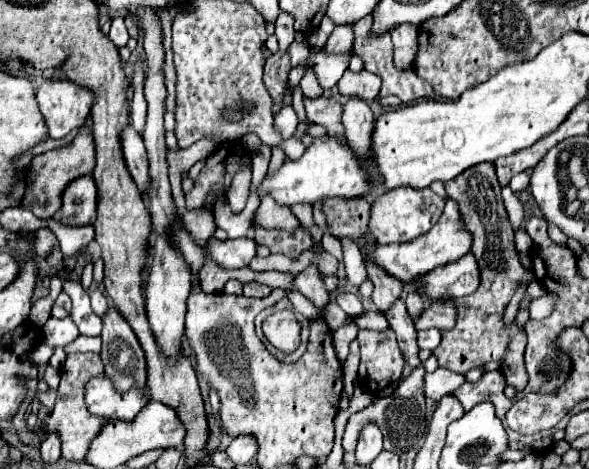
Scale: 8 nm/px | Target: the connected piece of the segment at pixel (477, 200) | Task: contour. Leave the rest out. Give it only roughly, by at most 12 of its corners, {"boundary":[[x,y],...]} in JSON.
{"boundary":[[492,162],[444,182],[474,236],[480,288],[454,302],[438,364],[504,360],[523,391],[526,335],[502,314],[536,276],[518,262]]}

